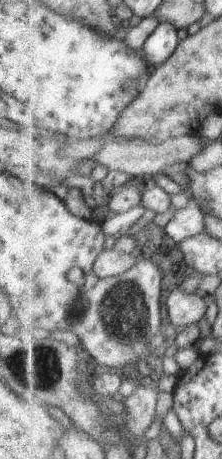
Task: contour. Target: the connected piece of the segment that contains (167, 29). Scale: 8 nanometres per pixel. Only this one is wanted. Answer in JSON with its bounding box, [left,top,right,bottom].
[144,23,180,73]

